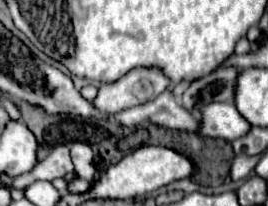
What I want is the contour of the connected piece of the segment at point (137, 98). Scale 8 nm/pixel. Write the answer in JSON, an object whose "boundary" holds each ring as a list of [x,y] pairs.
{"boundary":[[[137,67],[119,81],[101,85],[93,105],[105,115],[113,115],[123,109],[153,101],[169,87],[169,83],[169,77],[161,69]]]}

